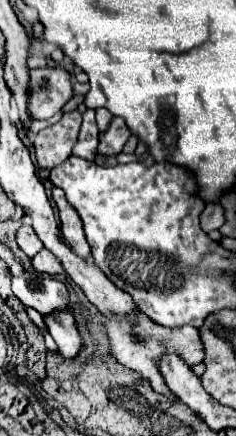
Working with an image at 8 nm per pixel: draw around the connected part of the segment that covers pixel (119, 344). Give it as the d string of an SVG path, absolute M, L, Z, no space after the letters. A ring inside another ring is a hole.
M141 316L139 318L139 324L131 324L131 322L125 322L125 320L109 320L109 318L103 318L101 320L103 326L107 328L107 334L109 334L109 340L111 340L111 354L121 362L125 364L127 368L131 370L137 370L143 378L147 378L153 386L153 390L169 396L169 398L175 398L175 394L165 386L161 374L157 372L155 364L159 360L159 356L163 352L177 352L179 356L183 356L183 360L187 364L199 364L201 358L205 358L205 350L201 346L201 334L199 334L199 328L193 328L193 326L181 326L181 328L165 328L165 326L159 326L159 324L153 324L149 318Z

